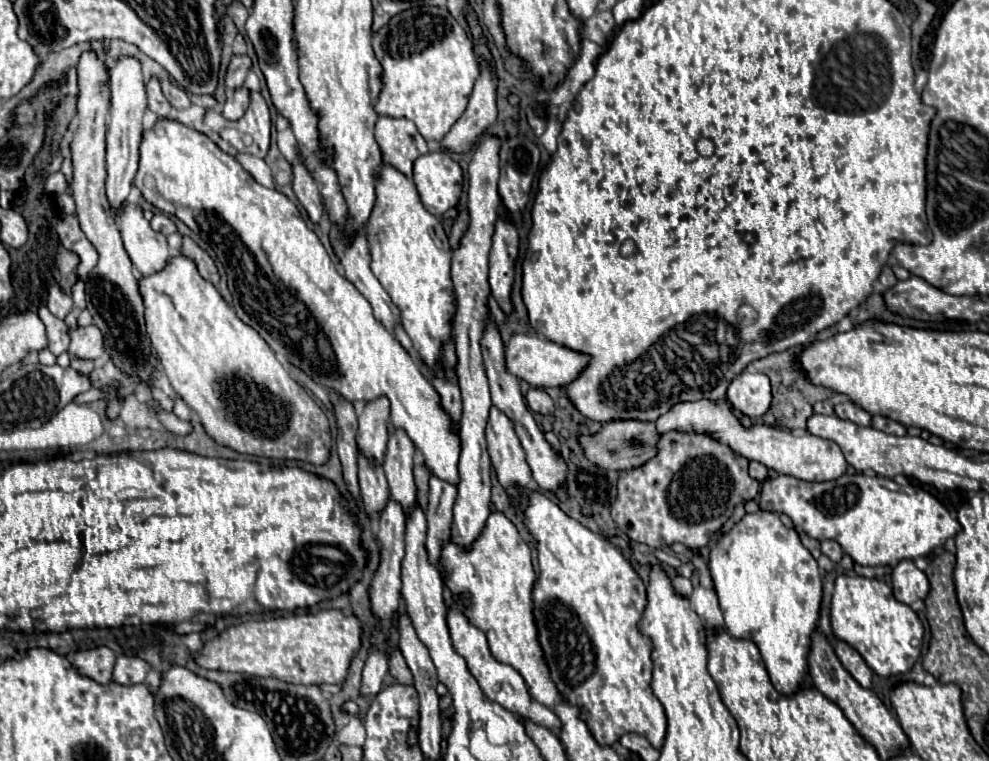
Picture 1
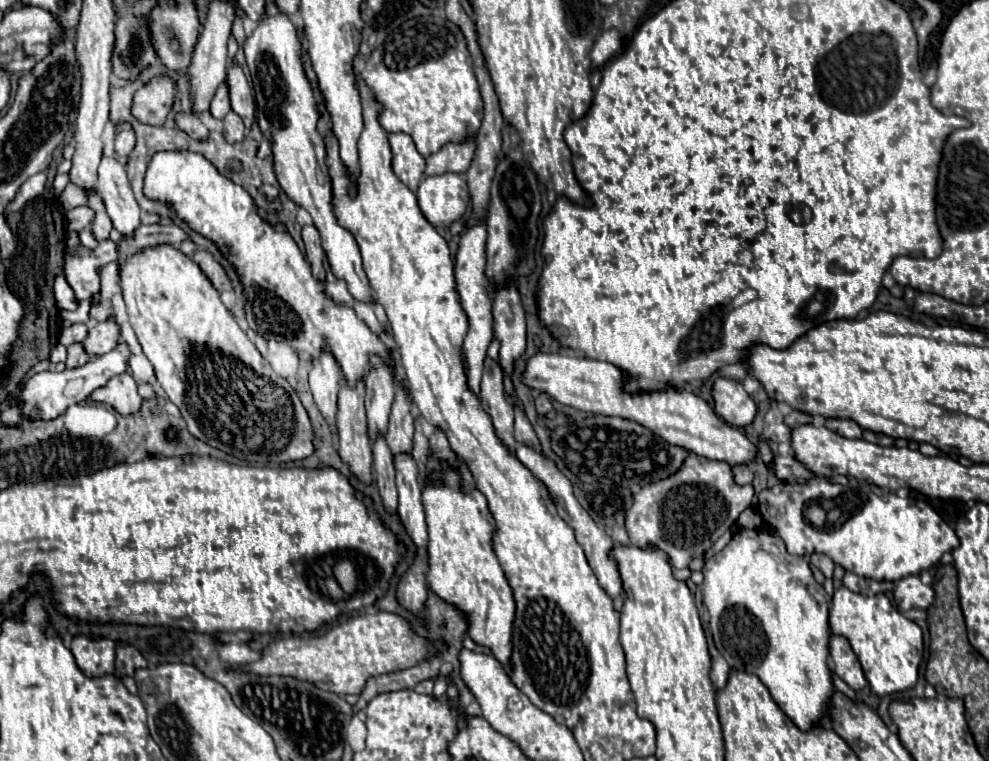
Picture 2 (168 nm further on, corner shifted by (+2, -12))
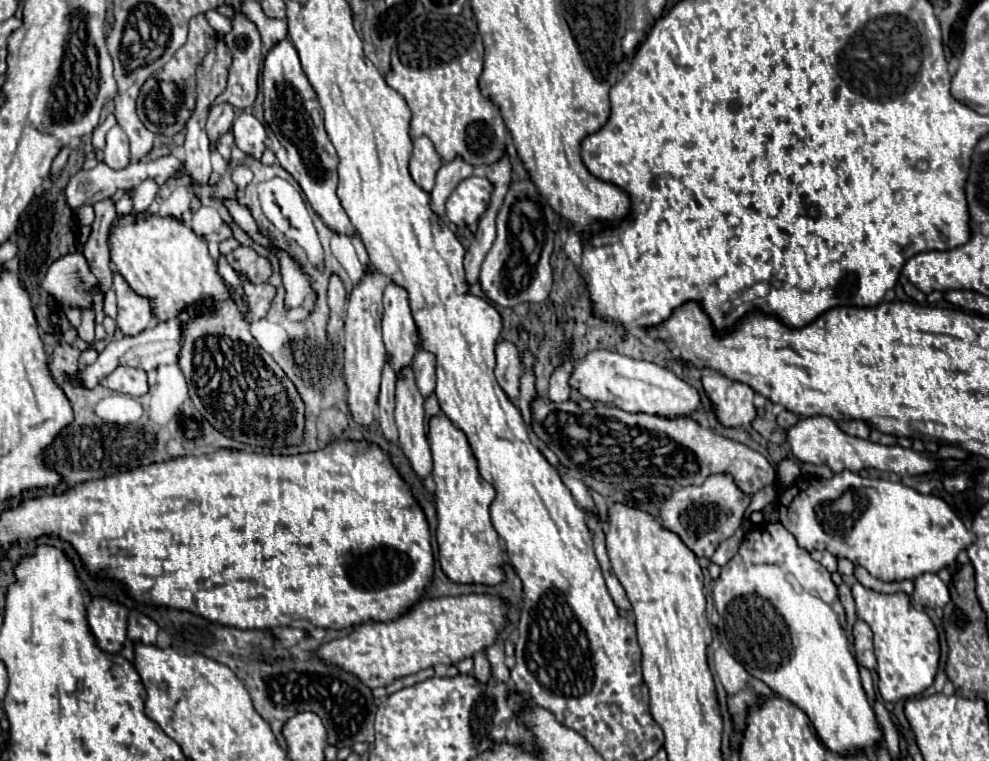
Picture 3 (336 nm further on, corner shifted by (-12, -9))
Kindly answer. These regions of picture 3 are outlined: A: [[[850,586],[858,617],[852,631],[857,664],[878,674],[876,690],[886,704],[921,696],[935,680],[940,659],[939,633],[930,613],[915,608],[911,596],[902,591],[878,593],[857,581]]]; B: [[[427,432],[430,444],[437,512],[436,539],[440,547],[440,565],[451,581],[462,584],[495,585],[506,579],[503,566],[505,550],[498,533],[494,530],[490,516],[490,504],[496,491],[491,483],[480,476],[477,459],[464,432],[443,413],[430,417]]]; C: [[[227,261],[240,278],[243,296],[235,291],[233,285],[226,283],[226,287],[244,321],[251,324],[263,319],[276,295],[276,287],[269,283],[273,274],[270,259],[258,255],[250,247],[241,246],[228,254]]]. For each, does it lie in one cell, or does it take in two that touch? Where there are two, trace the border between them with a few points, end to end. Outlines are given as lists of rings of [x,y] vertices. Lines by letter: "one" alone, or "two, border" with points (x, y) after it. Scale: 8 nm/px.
A: two, border (858, 618), (863, 620), (872, 632), (872, 645), (876, 659), (874, 670)
B: one
C: two, border (237, 272), (245, 274), (255, 283), (268, 282)

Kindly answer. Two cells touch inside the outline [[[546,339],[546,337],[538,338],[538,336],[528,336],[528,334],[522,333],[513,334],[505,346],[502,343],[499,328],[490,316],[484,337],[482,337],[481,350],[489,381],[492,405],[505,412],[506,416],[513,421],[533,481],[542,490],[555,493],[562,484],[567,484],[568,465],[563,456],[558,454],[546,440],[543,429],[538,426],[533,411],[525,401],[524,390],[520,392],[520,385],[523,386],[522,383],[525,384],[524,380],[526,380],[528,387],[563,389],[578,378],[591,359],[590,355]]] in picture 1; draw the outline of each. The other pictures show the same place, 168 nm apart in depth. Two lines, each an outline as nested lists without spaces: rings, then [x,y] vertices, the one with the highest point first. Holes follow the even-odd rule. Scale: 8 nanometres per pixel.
[[[489,317],[484,337],[481,341],[481,350],[486,374],[489,381],[489,390],[493,406],[497,406],[506,416],[513,421],[518,439],[520,439],[522,449],[525,452],[526,462],[531,471],[533,481],[542,490],[555,493],[562,484],[567,484],[568,465],[561,454],[558,454],[551,444],[546,440],[543,429],[537,424],[533,416],[533,411],[525,401],[524,390],[520,392],[520,385],[523,386],[517,376],[514,376],[506,367],[505,345],[502,343],[501,334],[496,323]]]
[[[522,333],[513,334],[505,346],[506,367],[519,378],[520,382],[525,384],[524,380],[526,380],[528,387],[563,389],[584,371],[591,360],[590,355],[546,339],[546,337],[538,338],[538,336],[528,336]]]

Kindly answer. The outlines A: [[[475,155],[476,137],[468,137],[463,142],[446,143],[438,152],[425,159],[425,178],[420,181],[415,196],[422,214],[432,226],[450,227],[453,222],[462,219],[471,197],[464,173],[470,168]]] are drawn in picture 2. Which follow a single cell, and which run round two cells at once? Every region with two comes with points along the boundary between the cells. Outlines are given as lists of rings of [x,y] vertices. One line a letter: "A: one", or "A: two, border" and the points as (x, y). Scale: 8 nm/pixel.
A: two, border (425, 175), (446, 172), (463, 175)

